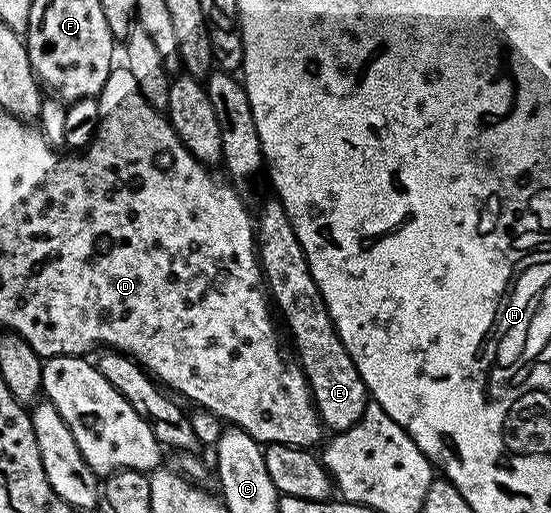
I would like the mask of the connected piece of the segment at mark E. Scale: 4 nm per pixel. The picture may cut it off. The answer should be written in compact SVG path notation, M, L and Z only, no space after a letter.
M270 199L262 207L261 218L258 216L255 221L255 241L259 246L257 260L261 263L261 276L268 296L279 310L280 320L282 317L289 328L289 337L297 352L296 364L301 366L301 372L307 379L313 406L317 408L322 426L333 433L342 433L355 427L355 423L361 421L365 406L370 404L371 398L351 355L347 355L347 347L343 347L335 331L327 303L311 275L307 255L280 201Z

